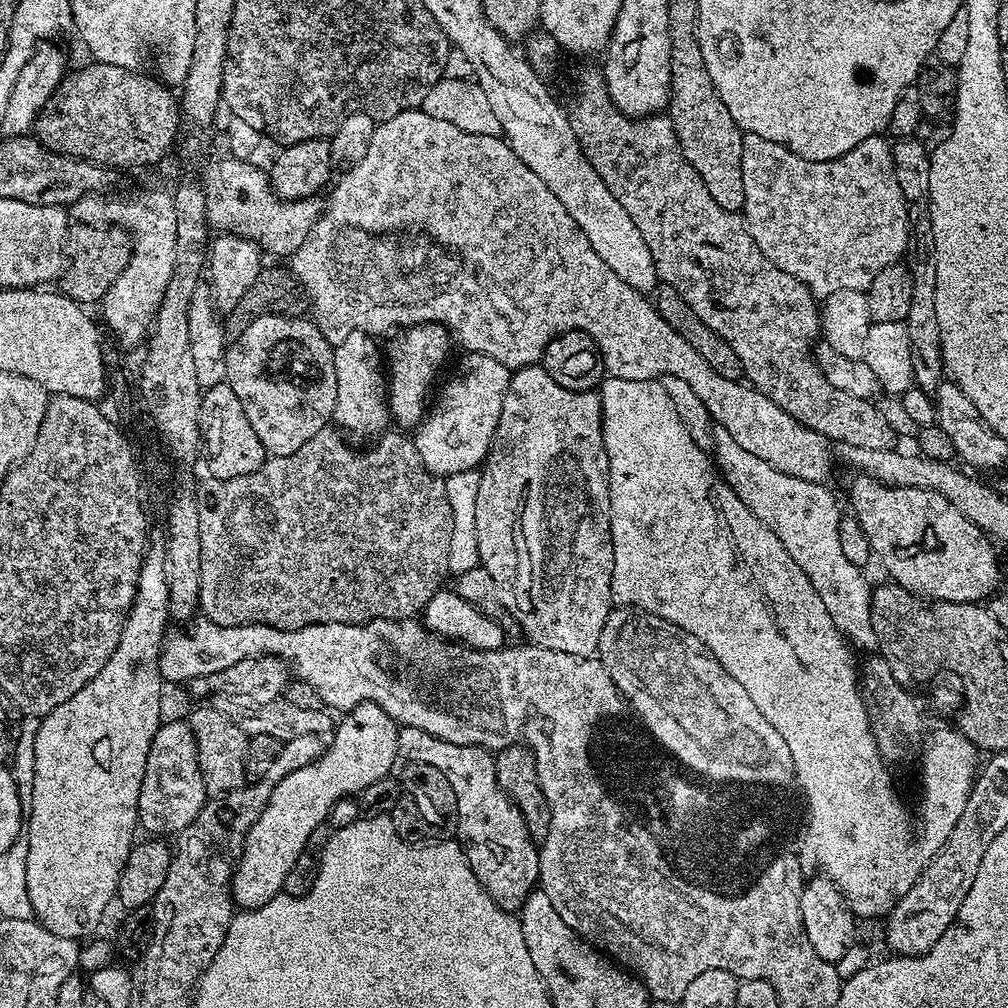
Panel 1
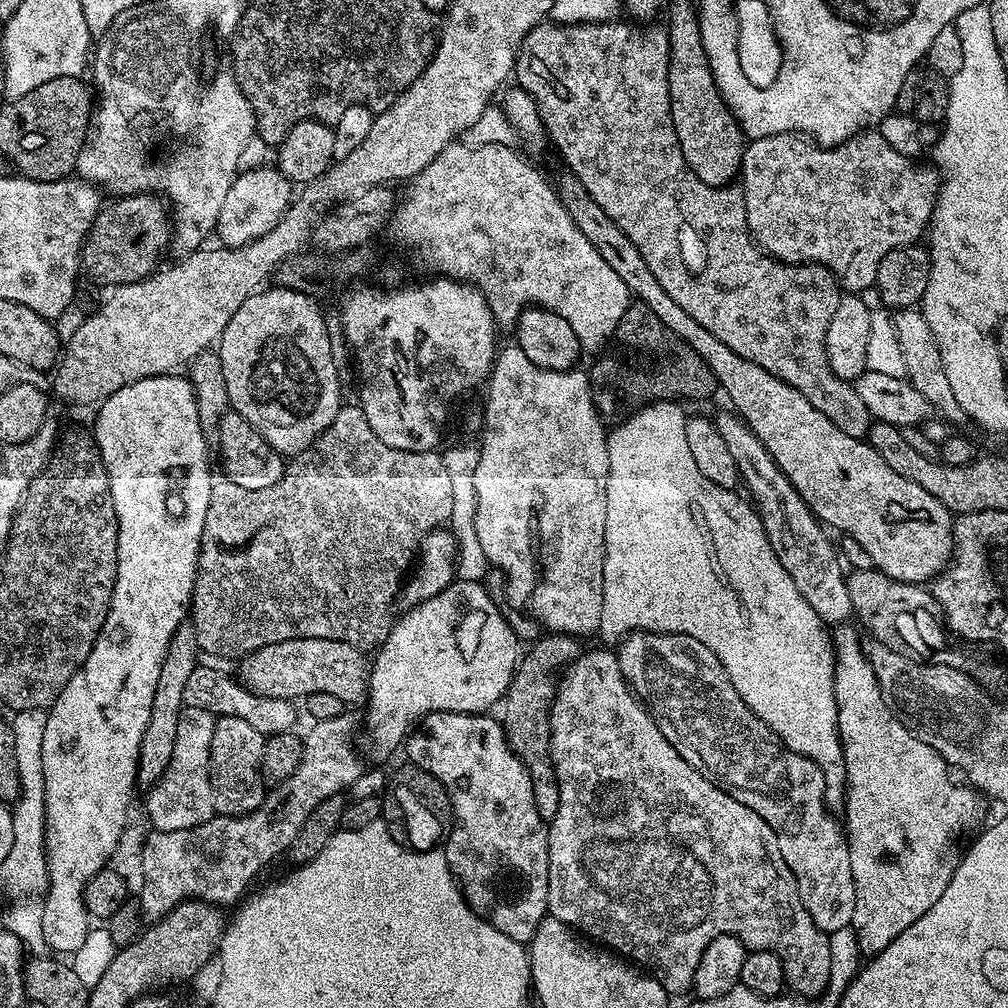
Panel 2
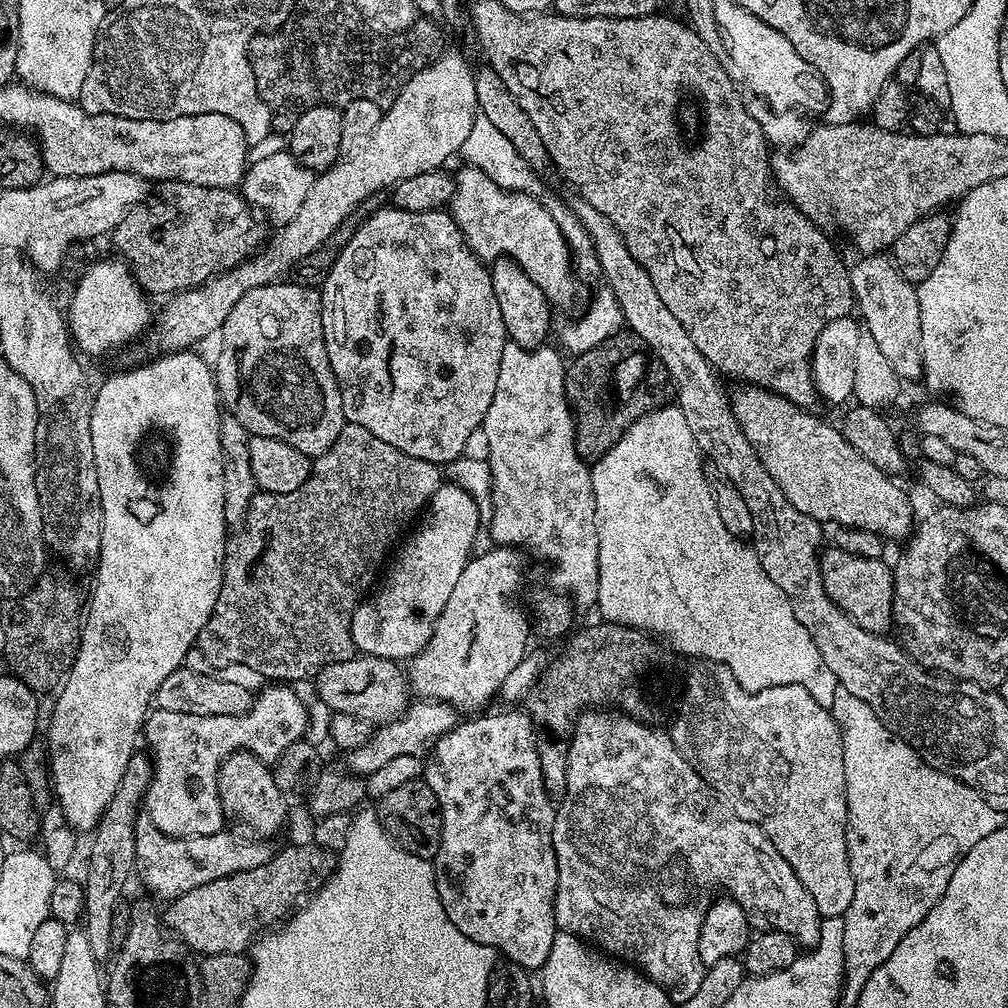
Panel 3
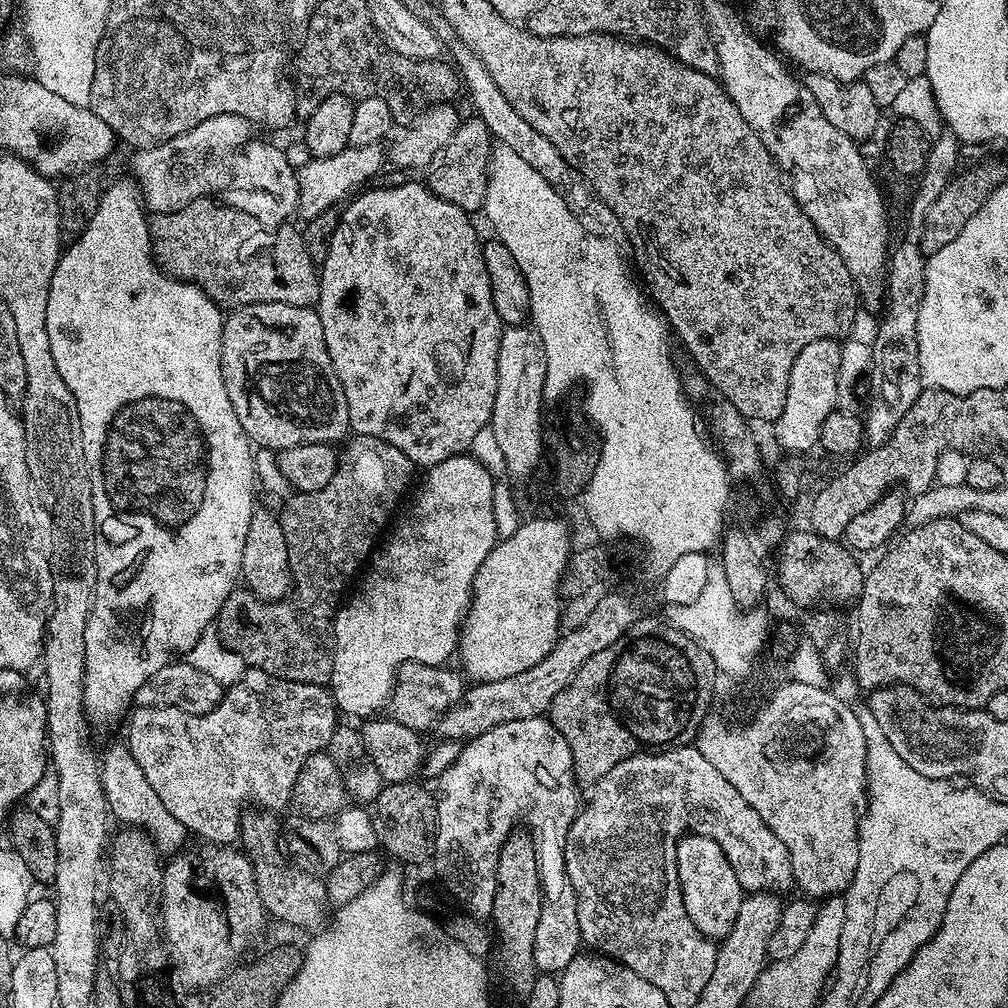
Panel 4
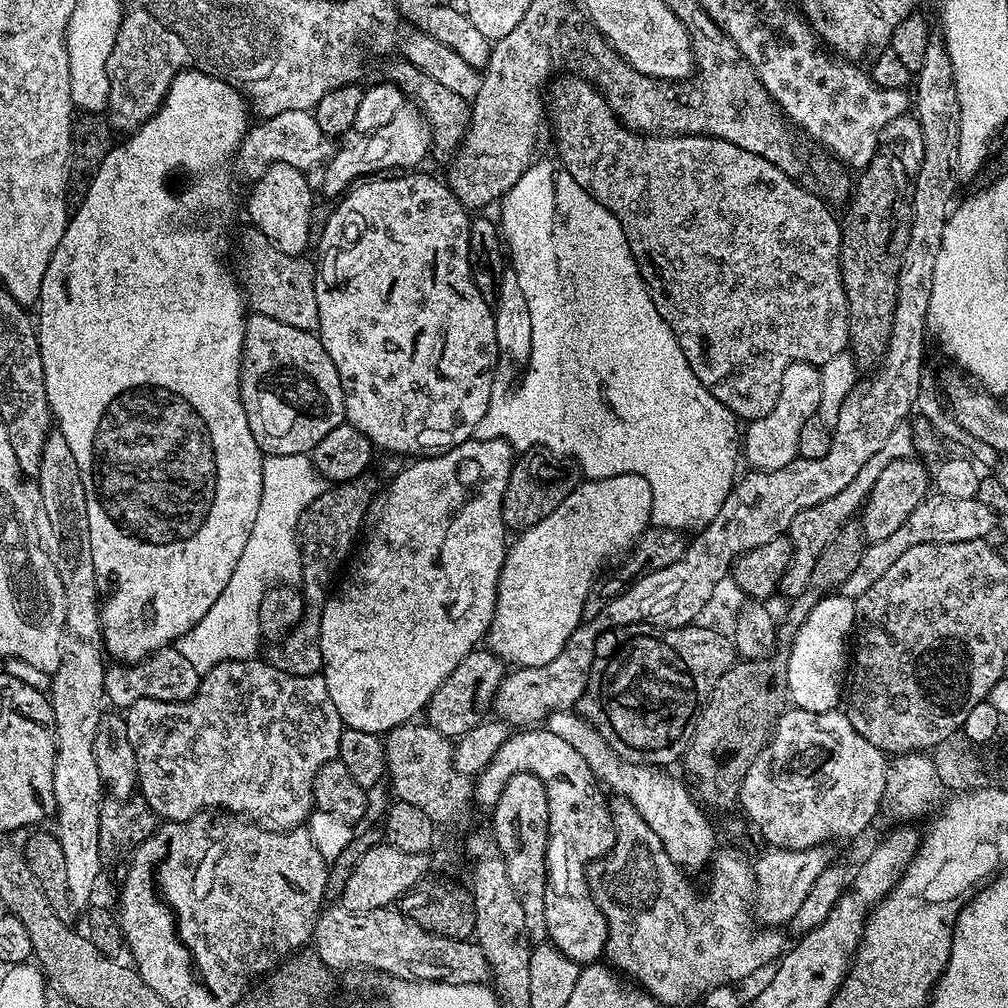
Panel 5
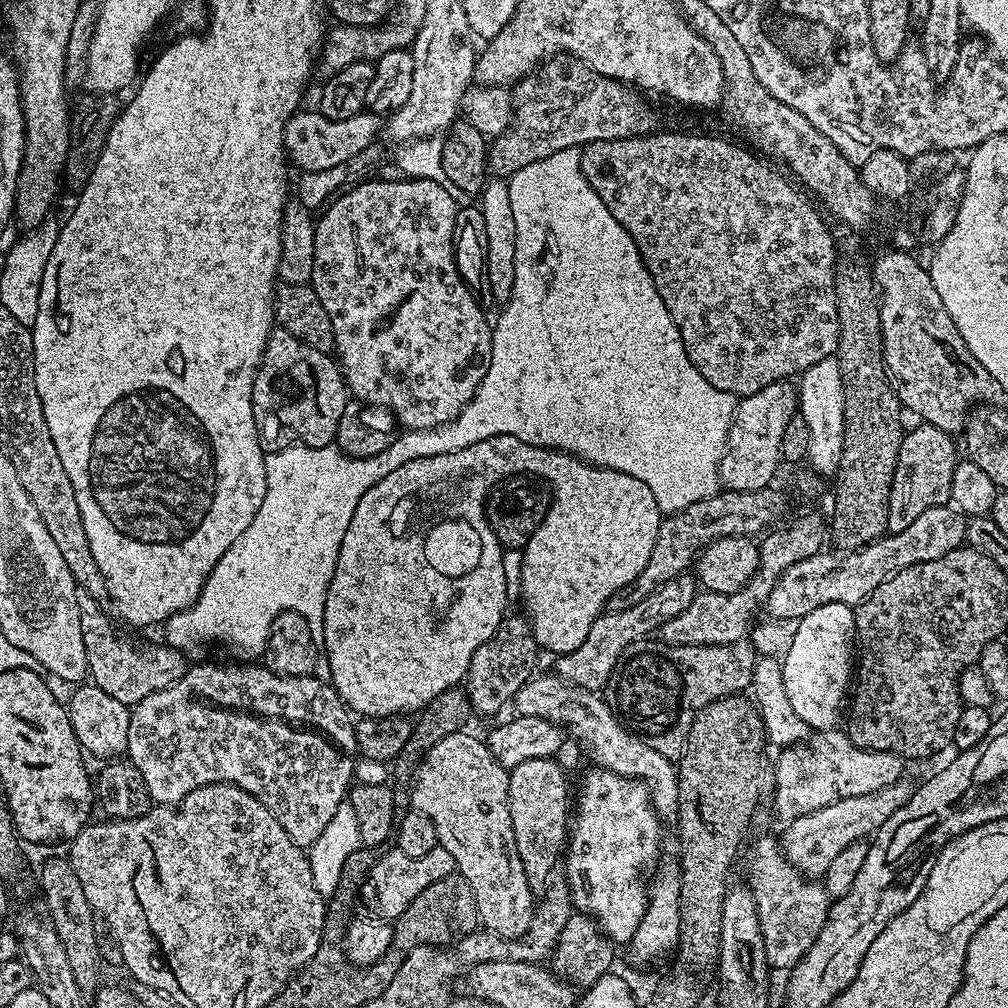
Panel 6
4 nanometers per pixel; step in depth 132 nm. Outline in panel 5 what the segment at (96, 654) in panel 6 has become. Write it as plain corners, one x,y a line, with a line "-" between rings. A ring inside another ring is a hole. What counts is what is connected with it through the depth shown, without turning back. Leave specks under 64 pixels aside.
175,646
163,648
138,664
112,662
104,669
104,694
107,703
116,710
127,710
142,698
154,698
162,702
182,702
200,688
202,673
194,670

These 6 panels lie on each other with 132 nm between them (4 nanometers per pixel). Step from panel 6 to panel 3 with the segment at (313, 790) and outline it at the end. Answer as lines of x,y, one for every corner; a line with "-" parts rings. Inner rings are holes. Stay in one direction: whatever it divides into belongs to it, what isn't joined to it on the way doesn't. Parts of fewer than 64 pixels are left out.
276,682
260,689
252,701
252,709
241,716
199,716
174,714
174,710
156,708
149,711
142,729
142,740
152,758
152,781
144,796
146,814
167,836
209,836
225,831
222,802
218,798
218,770
231,752
249,752
265,762
275,762
290,745
305,739
308,728
308,708
300,701
295,687

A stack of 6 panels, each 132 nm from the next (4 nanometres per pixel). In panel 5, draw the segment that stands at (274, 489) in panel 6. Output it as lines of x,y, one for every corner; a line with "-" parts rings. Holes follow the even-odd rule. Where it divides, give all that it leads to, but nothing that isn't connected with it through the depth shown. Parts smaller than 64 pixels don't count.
537,159
535,164
530,165
526,174
522,174
522,178
514,182
506,199
499,205
501,208
498,224
502,229
506,256
514,274
518,274
526,306
530,306
530,354
526,361
528,369
520,380
520,389
513,396
508,396
506,381
500,378
493,379
490,406
482,422
478,422
476,427
479,439
506,440
516,450
526,447
527,444
545,444
549,453
563,454
571,458
577,469
585,477
593,480
604,480
608,476
618,474
644,476
646,482
650,482
652,491
652,524
655,527
689,530
688,528
695,529
697,526
706,525
714,518
714,514
718,514
718,510
722,510
722,502
726,502
732,485
738,479
738,418
729,408
722,406
722,402
718,402
718,398
714,398
714,394
710,394
710,390
706,390
706,386
698,382
694,370
690,370
690,362
686,362
682,346
678,346
670,326
662,318
662,314
658,314
658,306
654,306
650,298
650,290
634,262
630,242
626,242
626,234
622,234
618,218
614,218
614,214
610,214
606,206
602,206
591,194
582,190
582,186
578,186
578,182
570,178
563,164
555,159
544,159
-
307,455
302,456
264,456
262,466
262,502
258,502
258,518
254,518
254,530
250,530
250,538
242,549
242,558
238,558
238,566
234,566
234,574
230,574
230,582
226,582
226,590
218,594
214,606
206,610
206,618
202,618
185,636
177,640
175,647
202,674
210,671
227,660
250,660
257,655
262,645
260,635
260,619
258,610
262,598
269,588
281,584
292,586
300,580
302,562
300,561
300,545
298,543
298,525
301,516
323,492
326,491
326,481

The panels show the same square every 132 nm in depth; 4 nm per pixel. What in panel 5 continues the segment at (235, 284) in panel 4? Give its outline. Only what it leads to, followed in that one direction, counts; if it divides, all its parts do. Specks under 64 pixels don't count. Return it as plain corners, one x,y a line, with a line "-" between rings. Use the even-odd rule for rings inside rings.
247,230
240,236
238,280
247,304
257,316
274,318
298,330
316,332
320,326
316,297
317,265
304,256
291,256
272,245
261,232

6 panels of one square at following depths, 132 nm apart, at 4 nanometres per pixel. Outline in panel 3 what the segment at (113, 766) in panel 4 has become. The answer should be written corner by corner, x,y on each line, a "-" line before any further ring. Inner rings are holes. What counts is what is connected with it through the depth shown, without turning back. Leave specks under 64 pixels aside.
147,814
136,819
136,867
138,880
156,896
175,898
202,886
208,880
226,878
254,866
262,866
274,855
268,842
249,842
225,830
209,836
167,836

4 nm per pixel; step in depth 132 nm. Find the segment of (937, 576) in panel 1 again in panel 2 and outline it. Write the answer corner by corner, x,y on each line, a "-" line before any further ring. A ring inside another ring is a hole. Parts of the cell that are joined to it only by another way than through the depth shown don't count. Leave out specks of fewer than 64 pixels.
564,174
560,186
558,184
558,195
574,226
578,226
582,234
590,238
590,246
594,246
594,250
602,254
602,259
611,266
614,274
618,274
618,278
626,282
629,293
639,303
654,310
654,315
665,323
666,328
682,338
682,342
686,342
702,358
702,362
710,366
717,385
721,389
724,387
729,402
736,407
733,408
735,415
760,439
770,458
774,458
782,474
786,474
794,490
798,490
800,497
808,503
808,509
821,524
829,529
837,528
837,533
854,538
854,542
858,542
858,546
862,546
862,550
870,554
873,568
878,572
885,572
898,582
927,585
953,563
954,516
946,506
942,506
942,502
938,502
938,498
934,498
934,494
922,490
922,486
910,482
910,478
902,478
902,474
890,470
890,466
886,466
885,460
878,455
878,450
874,450
867,439
850,438
850,434
838,430
838,426
834,426
834,422
830,422
830,418
826,418
822,410
814,410
814,406
810,406
810,402
806,402
806,398
802,398
802,394
798,394
794,386
774,378
774,374
762,370
762,366
734,354
734,350
730,350
726,342
714,338
714,334
710,334
706,326
698,326
698,322
694,322
694,318
690,318
690,314
686,314
686,310
682,310
682,306
678,306
678,302
674,302
674,298
670,298
670,294
666,294
662,286
658,286
658,278
650,274
650,266
646,266
646,258
638,254
638,246
634,246
634,242
630,242
630,238
626,238
622,230
618,230
606,210
602,210
602,206
598,206
598,202
590,198
586,186
582,186
582,182
578,182
575,176

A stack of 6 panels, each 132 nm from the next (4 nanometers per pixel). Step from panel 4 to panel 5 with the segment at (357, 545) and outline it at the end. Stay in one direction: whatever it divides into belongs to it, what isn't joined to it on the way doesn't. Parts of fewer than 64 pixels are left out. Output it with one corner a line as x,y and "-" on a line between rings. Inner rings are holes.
364,482
338,484
323,492
301,516
298,525
298,543
302,562
300,580
302,585
304,584
302,595
307,607
304,610
304,617
289,632
288,637
279,646
269,647
272,649
266,653
268,663
278,670
295,676
315,676
323,669
320,649
320,609
324,607
330,589
337,579
336,571
340,567
341,569
345,567
344,559
348,555
351,557
357,547
358,537
365,527
366,517
370,512
373,495
373,489
368,489

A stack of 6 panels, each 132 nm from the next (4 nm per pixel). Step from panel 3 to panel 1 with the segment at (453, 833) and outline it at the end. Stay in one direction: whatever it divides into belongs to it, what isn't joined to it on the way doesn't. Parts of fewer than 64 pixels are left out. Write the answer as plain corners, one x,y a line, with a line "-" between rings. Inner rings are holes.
405,727
396,733
396,751
401,761
434,766
434,770
442,770
442,774
446,774
446,782
450,782
456,799
454,832
457,832
455,835
460,847
464,849
470,870
474,870
486,894
490,894
490,898
502,910
519,913
524,900
537,887
540,879
540,850
537,841
529,834
522,814
502,790
502,786
498,786
493,753
478,744
446,742
442,738
434,738
434,734
426,734
426,730

